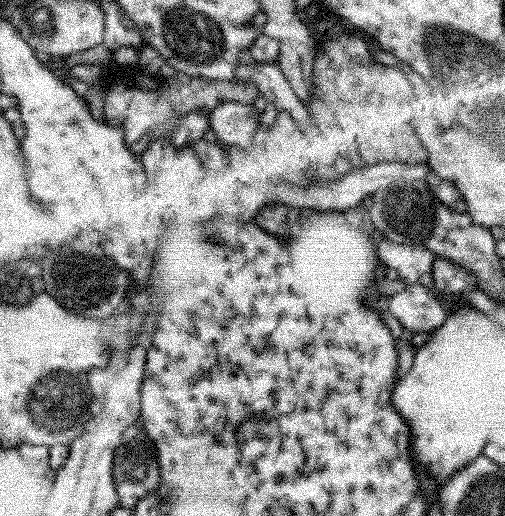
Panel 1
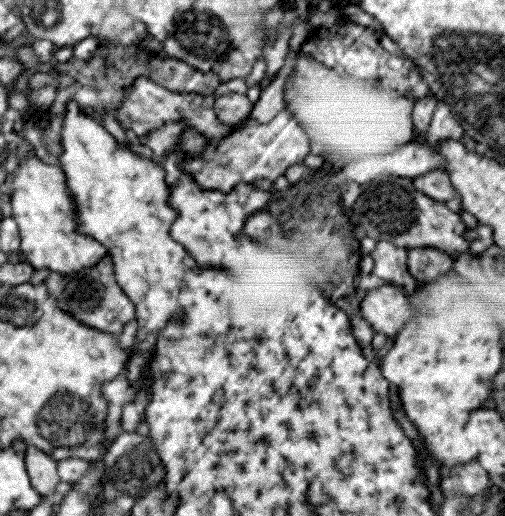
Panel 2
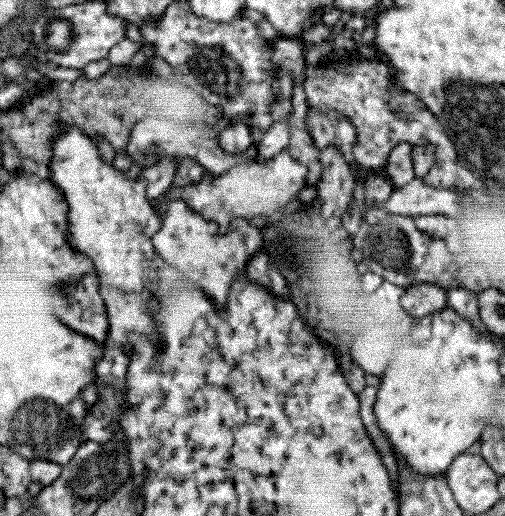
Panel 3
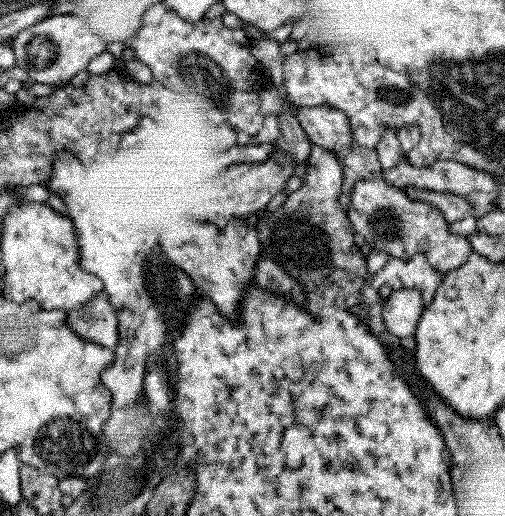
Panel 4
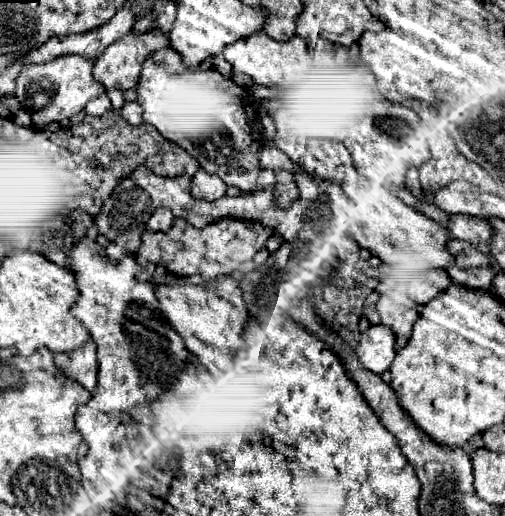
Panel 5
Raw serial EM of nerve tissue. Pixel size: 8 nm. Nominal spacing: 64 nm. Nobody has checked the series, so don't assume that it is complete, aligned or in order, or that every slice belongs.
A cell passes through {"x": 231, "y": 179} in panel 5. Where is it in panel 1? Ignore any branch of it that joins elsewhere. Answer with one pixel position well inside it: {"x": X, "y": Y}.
{"x": 202, "y": 39}

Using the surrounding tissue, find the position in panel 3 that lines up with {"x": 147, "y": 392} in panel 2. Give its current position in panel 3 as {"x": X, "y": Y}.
{"x": 118, "y": 399}

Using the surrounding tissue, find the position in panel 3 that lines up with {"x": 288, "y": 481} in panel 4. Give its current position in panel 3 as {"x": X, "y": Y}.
{"x": 237, "y": 506}

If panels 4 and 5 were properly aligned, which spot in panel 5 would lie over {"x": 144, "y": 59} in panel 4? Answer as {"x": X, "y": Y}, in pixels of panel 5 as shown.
{"x": 139, "y": 104}

